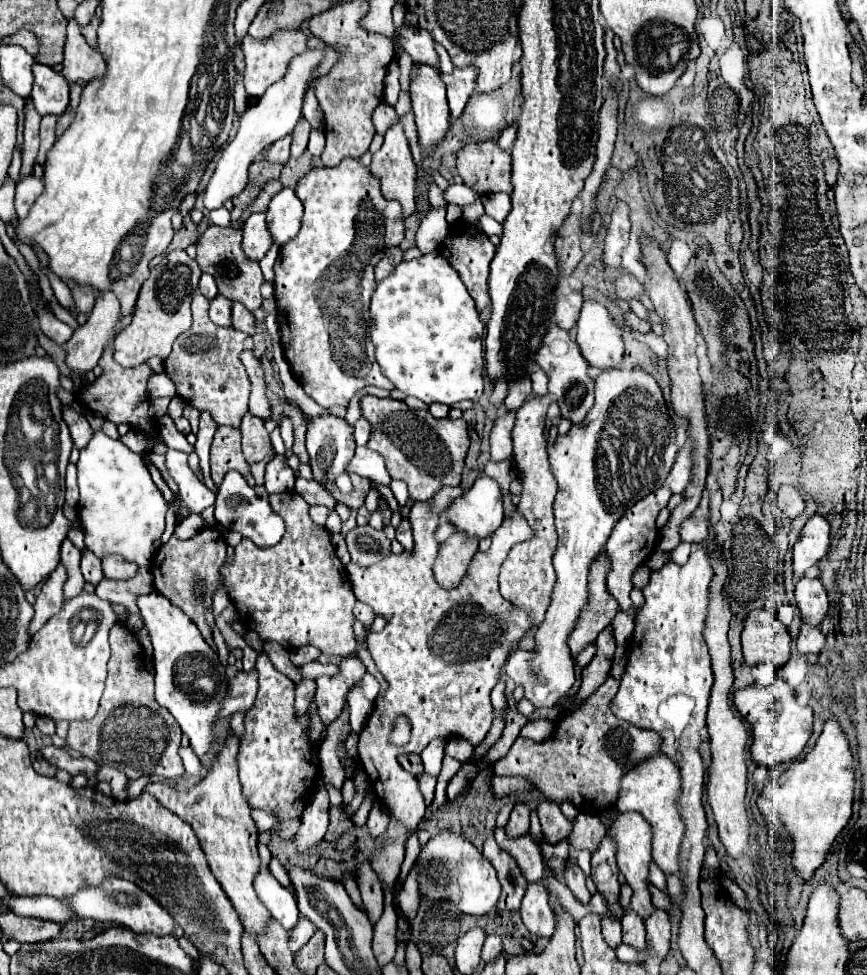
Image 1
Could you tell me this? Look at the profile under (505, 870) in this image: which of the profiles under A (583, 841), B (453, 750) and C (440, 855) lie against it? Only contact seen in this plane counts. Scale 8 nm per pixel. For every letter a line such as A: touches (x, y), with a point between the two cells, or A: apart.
A: apart
B: apart
C: touches (496, 876)

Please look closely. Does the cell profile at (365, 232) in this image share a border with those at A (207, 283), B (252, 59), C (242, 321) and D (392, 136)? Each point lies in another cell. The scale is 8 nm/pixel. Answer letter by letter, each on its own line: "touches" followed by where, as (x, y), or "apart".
A: apart
B: apart
C: apart
D: touches (383, 195)

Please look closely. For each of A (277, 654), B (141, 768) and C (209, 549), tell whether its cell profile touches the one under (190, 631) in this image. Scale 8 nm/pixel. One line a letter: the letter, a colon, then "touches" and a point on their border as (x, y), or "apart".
A: apart
B: touches (163, 706)
C: touches (189, 619)

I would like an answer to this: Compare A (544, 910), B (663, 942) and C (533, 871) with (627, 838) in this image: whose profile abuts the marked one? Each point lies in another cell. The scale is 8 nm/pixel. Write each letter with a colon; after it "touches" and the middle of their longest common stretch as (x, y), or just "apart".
A: apart
B: touches (650, 915)
C: apart

